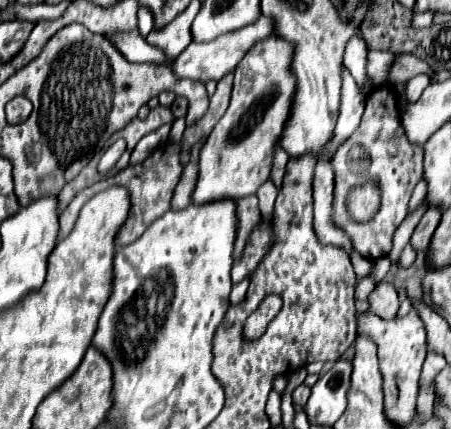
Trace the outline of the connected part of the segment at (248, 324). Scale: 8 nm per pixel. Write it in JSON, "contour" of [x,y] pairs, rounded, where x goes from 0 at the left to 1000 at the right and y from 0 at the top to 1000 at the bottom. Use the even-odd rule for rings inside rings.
{"contour":[[[592,690],[583,699],[583,709],[574,709],[574,718],[543,746],[543,755],[539,755],[539,793],[579,788],[588,779],[596,751],[614,737],[619,723],[623,723],[619,690]]]}

